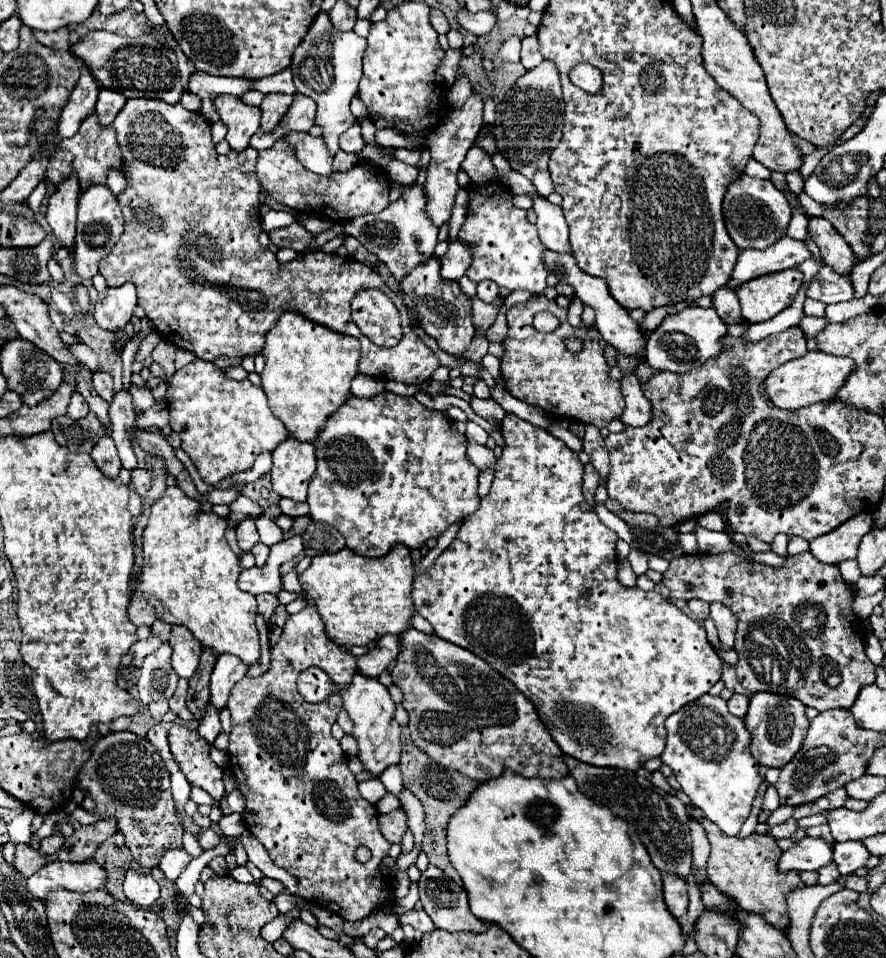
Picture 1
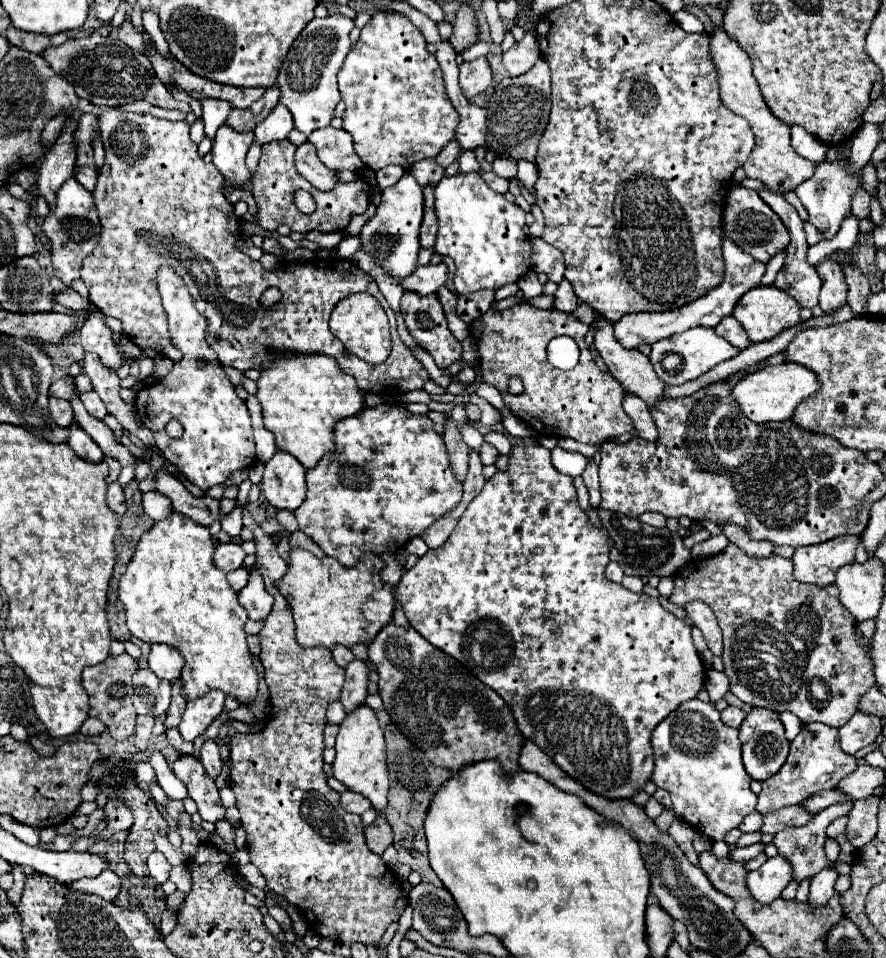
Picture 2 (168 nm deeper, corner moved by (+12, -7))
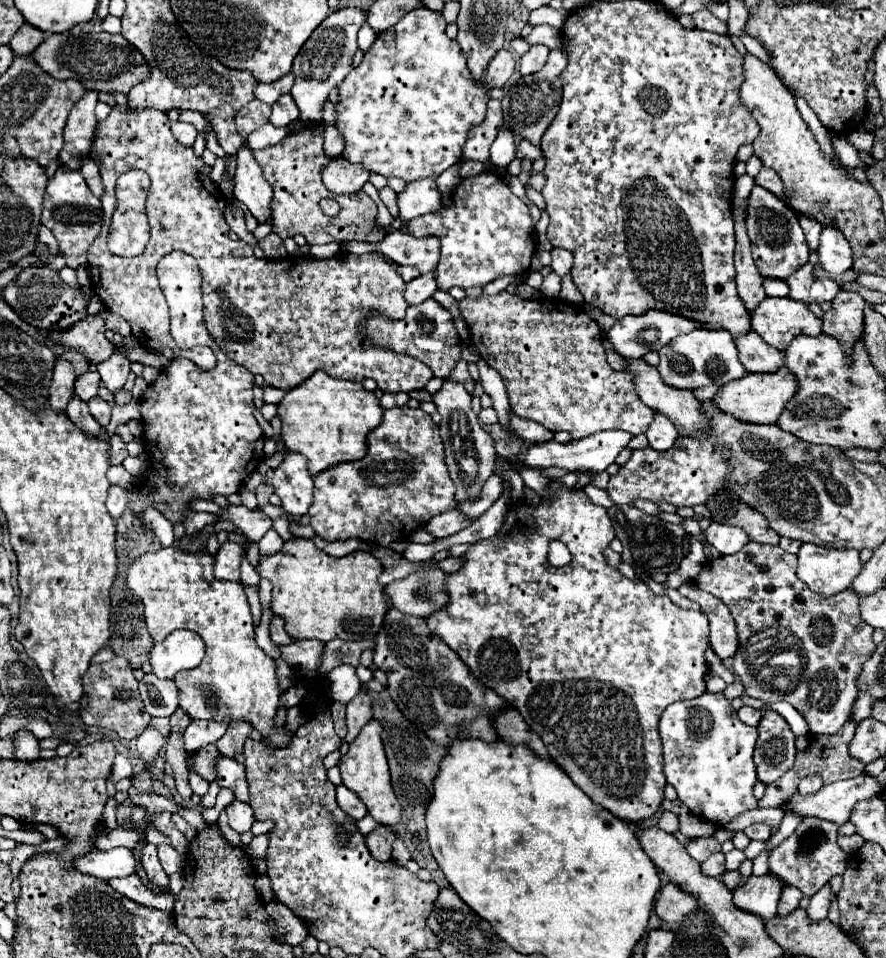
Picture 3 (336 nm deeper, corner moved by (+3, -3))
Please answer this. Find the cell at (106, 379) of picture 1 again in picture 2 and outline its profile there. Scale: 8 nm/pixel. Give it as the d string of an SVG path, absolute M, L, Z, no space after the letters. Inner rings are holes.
M97 392L81 394L81 402L83 402L83 406L87 408L87 412L89 412L91 416L95 416L95 418L99 418L99 420L103 420L103 418L105 418L107 408L105 408L105 404L103 404L103 400L99 398L99 394L97 394Z

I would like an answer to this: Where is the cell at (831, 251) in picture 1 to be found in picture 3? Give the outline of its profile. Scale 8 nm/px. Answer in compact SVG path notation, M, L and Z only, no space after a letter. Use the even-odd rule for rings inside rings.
M840 288L836 298L832 300L832 308L824 314L822 332L838 338L844 344L846 352L852 346L852 342L862 336L864 328L862 308L864 300L858 292Z

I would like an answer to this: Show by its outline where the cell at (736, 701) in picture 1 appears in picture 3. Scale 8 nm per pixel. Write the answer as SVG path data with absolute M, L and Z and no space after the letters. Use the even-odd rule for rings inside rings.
M742 706L742 708L738 710L738 718L740 718L744 724L748 724L748 726L756 726L756 724L760 722L760 718L762 718L762 712L756 710L756 708L750 708L750 706Z

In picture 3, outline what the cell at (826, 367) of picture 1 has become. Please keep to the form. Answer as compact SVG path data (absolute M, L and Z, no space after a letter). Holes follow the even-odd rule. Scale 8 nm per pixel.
M782 368L782 372L768 372L768 374L752 374L748 372L744 378L732 380L720 388L720 392L712 398L720 410L754 424L774 424L778 416L782 414L784 406L790 402L790 396L798 390L798 380L794 378L788 368Z

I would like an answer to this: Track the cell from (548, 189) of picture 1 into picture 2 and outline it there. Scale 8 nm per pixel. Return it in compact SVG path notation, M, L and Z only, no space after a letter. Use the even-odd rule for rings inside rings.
M519 160L519 174L517 174L517 180L521 180L525 184L525 188L529 192L533 192L533 184L537 182L537 166L535 162L529 162L529 160Z

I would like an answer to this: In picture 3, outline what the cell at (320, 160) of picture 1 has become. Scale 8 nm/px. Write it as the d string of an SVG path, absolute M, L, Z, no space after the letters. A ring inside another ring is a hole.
M334 158L326 168L322 168L322 182L330 192L352 194L362 190L368 182L370 172L358 164L350 164L346 158Z

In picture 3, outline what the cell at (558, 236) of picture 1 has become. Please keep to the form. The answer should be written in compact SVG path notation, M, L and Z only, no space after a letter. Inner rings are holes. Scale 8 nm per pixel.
M552 248L550 254L552 254L552 270L558 276L566 276L572 268L572 252L568 252L564 248Z

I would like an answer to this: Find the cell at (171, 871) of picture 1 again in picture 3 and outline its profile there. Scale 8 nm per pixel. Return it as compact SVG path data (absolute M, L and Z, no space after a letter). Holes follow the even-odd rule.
M158 846L158 858L168 876L184 870L184 856L180 856L172 846Z

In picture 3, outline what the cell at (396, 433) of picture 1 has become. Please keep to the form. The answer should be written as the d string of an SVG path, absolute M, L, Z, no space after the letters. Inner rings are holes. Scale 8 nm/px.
M410 406L384 410L380 426L368 432L366 456L354 462L342 462L326 468L314 476L314 502L308 510L310 526L326 542L346 542L358 538L376 546L390 546L392 542L406 542L410 534L430 522L430 518L454 510L454 482L450 480L440 430L422 408L412 410Z

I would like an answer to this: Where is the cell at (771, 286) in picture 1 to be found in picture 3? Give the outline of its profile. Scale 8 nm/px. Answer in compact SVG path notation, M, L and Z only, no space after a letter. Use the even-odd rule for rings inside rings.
M766 298L762 300L762 304L758 304L758 308L750 314L750 322L752 322L752 330L758 332L762 336L764 342L768 342L770 346L778 348L778 350L786 350L790 340L796 338L798 334L820 334L822 330L822 320L816 318L806 304L790 300L790 298Z

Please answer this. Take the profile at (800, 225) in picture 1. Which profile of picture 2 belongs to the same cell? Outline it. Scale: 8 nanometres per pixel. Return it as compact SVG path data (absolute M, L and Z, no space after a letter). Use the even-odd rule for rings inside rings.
M775 254L775 256L769 260L767 270L765 270L765 276L763 276L763 280L761 280L761 286L763 286L763 284L765 284L765 286L773 286L775 276L777 276L777 272L779 272L781 266L783 266L783 260L785 260L785 254Z

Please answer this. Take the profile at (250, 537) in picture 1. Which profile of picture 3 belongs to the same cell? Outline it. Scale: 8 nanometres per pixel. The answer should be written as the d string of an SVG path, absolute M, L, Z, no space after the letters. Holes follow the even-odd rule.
M224 542L216 554L214 576L218 580L240 580L240 564L244 560L246 548L236 542Z

